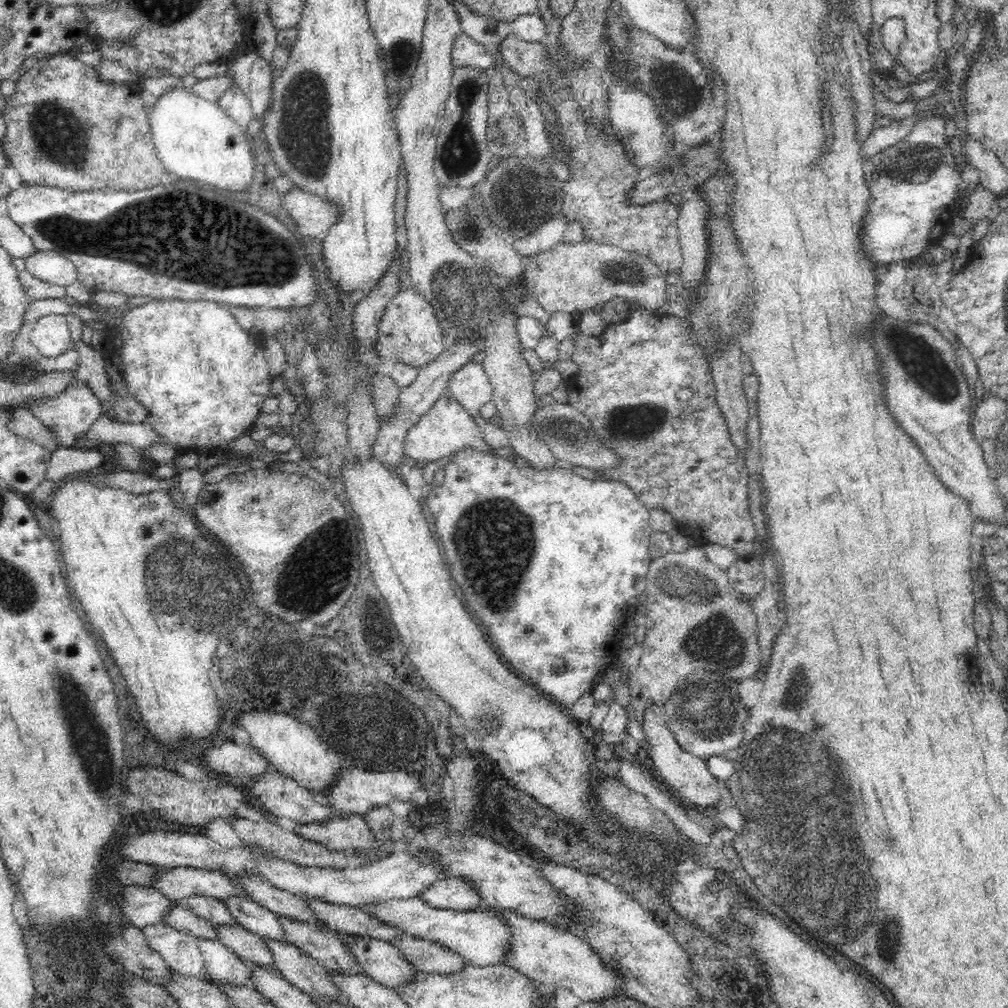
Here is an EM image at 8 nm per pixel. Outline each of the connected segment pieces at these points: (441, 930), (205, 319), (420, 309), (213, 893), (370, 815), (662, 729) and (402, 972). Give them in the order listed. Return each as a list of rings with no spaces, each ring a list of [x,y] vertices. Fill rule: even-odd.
[[[422,897],[408,898],[408,900],[386,900],[386,902],[373,902],[372,905],[362,907],[366,913],[372,915],[374,919],[380,919],[380,924],[388,927],[400,927],[404,929],[406,934],[429,940],[442,946],[448,947],[450,950],[460,954],[468,965],[483,967],[504,962],[504,954],[510,946],[510,929],[508,923],[504,923],[504,919],[496,913],[495,910],[440,910],[429,906]]]
[[[154,299],[151,302],[143,303],[140,306],[131,308],[123,312],[122,322],[109,330],[104,341],[104,355],[117,356],[122,362],[125,381],[127,382],[127,392],[131,394],[142,406],[148,409],[147,422],[154,430],[165,438],[169,444],[179,448],[179,452],[184,451],[213,451],[218,446],[228,444],[244,435],[249,436],[251,429],[255,426],[256,418],[261,413],[263,402],[270,395],[270,373],[268,361],[265,357],[265,350],[258,348],[256,338],[248,330],[245,330],[236,318],[228,311],[227,306],[222,306],[214,301],[183,301],[178,299]]]
[[[413,286],[398,291],[386,305],[378,325],[377,348],[382,358],[391,358],[416,368],[426,366],[447,348],[442,325],[436,317],[434,307],[428,299]]]
[[[194,867],[162,869],[152,882],[152,887],[175,901],[185,900],[196,894],[221,901],[230,896],[247,898],[244,889],[240,889],[238,883],[234,883],[224,873]]]
[[[388,806],[372,808],[363,815],[372,834],[378,840],[402,840],[405,820],[392,813]]]
[[[650,705],[645,708],[643,716],[643,728],[645,739],[648,742],[649,759],[652,760],[662,778],[684,798],[698,806],[715,806],[720,798],[718,791],[718,781],[712,777],[708,771],[708,762],[704,759],[696,758],[692,754],[684,751],[676,742],[675,736],[671,730],[668,730],[664,722],[663,711],[658,705]]]
[[[370,937],[343,938],[356,963],[364,969],[364,974],[382,986],[394,989],[408,984],[418,970],[410,964],[396,945],[386,940]]]

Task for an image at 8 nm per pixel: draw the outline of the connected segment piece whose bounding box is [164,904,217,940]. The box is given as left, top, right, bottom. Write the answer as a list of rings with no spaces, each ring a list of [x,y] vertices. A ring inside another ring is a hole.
[[[182,904],[174,906],[173,910],[164,918],[164,923],[195,938],[217,940],[216,929],[212,927],[212,924]]]

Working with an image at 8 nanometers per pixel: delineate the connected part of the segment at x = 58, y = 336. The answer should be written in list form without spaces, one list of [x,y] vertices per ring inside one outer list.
[[[46,315],[34,323],[31,343],[42,356],[56,358],[71,348],[70,329],[66,315]]]

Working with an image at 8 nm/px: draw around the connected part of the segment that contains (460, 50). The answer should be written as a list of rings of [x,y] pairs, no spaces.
[[[466,33],[458,35],[452,48],[452,68],[466,66],[489,69],[494,65],[494,55],[488,53],[482,44],[476,43]]]

